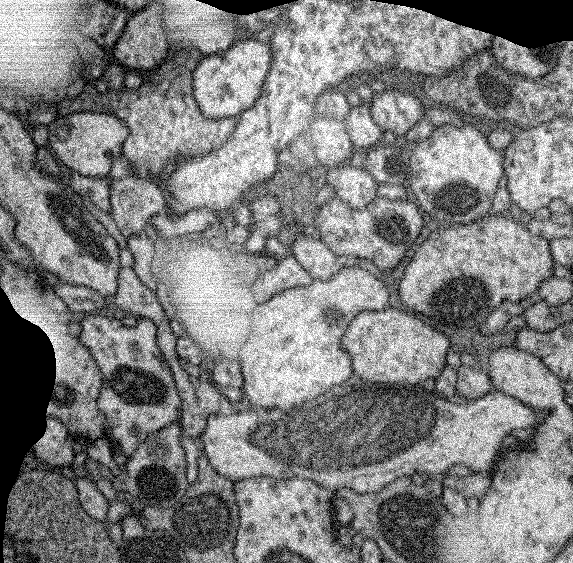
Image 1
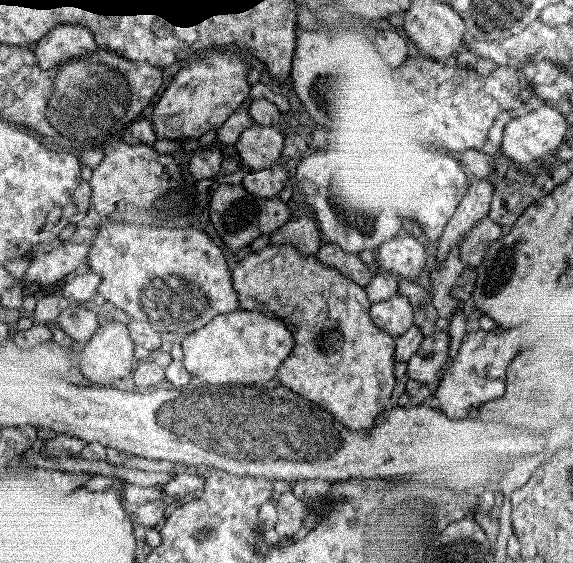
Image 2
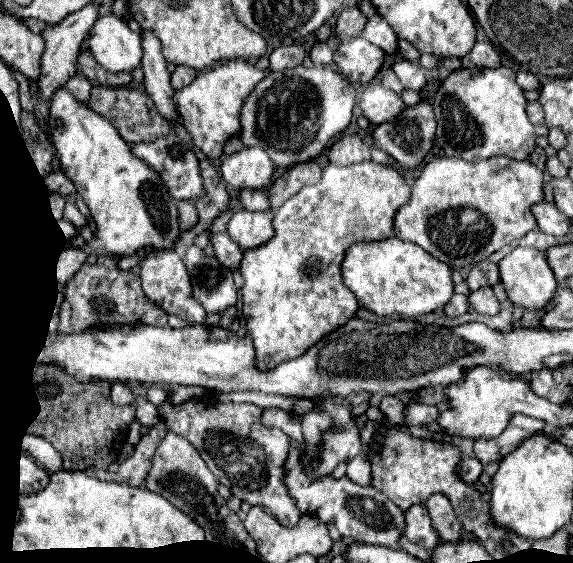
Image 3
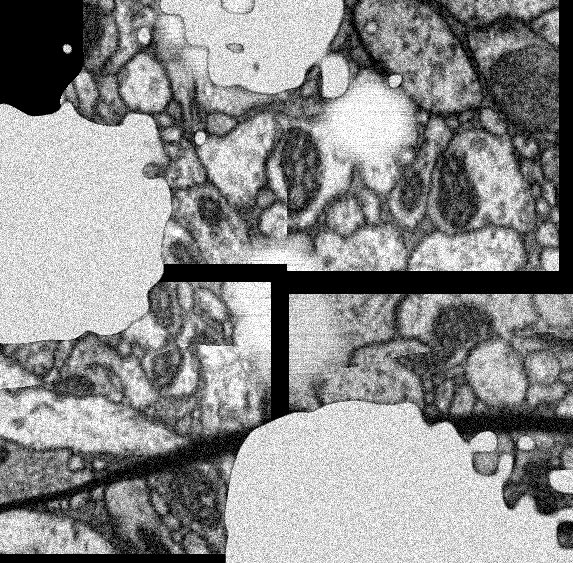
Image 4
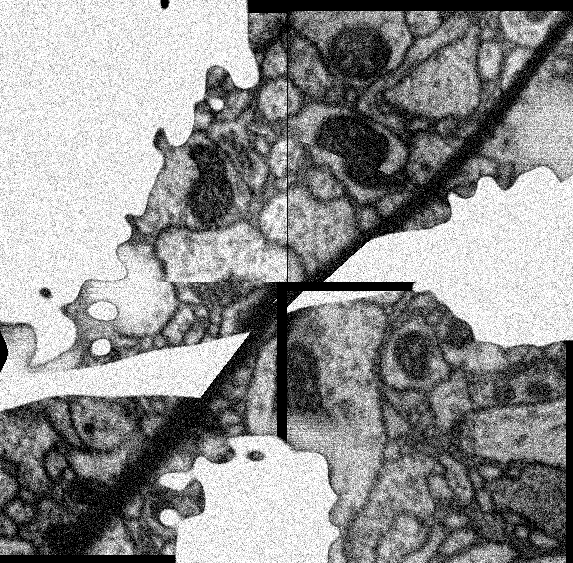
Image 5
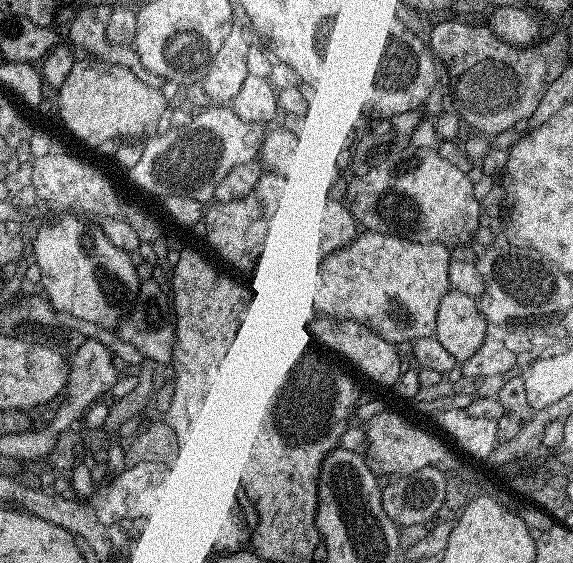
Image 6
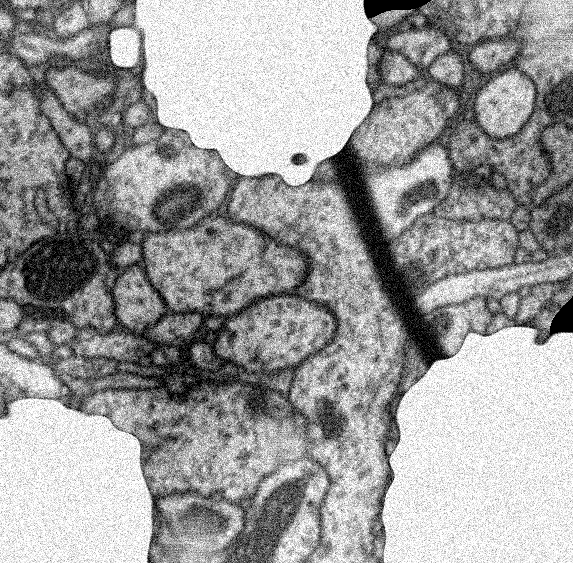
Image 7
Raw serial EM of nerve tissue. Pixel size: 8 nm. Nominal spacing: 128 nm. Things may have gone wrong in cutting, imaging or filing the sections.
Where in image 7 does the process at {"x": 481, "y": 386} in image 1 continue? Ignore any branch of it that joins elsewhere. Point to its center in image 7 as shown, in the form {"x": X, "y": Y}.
{"x": 175, "y": 329}

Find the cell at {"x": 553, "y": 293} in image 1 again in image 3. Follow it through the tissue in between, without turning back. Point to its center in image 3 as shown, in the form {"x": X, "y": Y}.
{"x": 550, "y": 221}

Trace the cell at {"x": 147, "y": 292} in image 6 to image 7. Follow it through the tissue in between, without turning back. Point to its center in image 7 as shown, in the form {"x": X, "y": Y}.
{"x": 418, "y": 371}

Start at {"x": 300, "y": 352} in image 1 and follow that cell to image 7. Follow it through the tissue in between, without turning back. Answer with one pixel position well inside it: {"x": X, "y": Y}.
{"x": 346, "y": 389}

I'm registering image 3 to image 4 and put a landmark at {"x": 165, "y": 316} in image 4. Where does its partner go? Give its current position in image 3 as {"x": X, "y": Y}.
{"x": 171, "y": 249}

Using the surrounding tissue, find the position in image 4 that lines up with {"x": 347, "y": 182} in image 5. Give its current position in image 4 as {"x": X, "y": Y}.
{"x": 317, "y": 201}

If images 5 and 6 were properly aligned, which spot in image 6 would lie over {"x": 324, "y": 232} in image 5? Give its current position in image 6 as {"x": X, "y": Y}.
{"x": 243, "y": 236}

